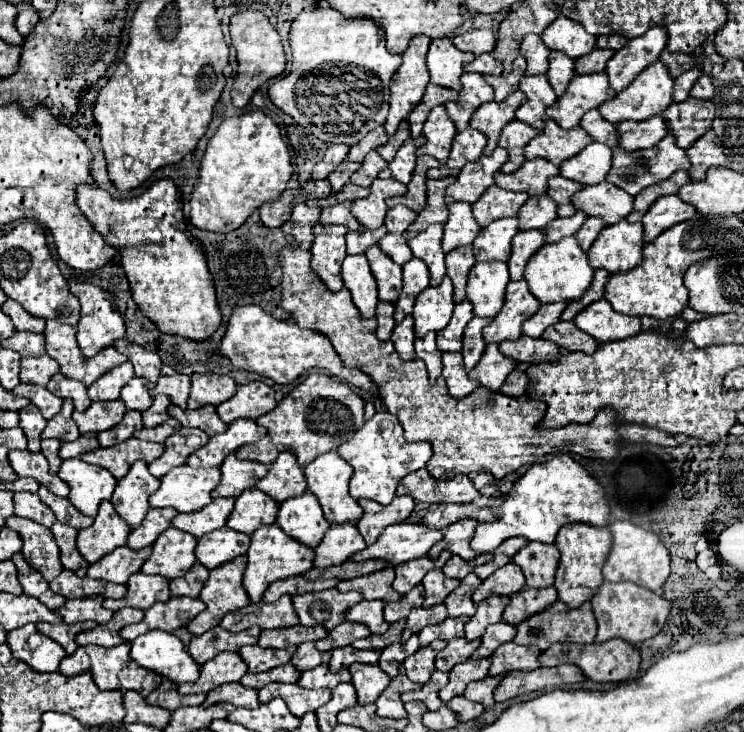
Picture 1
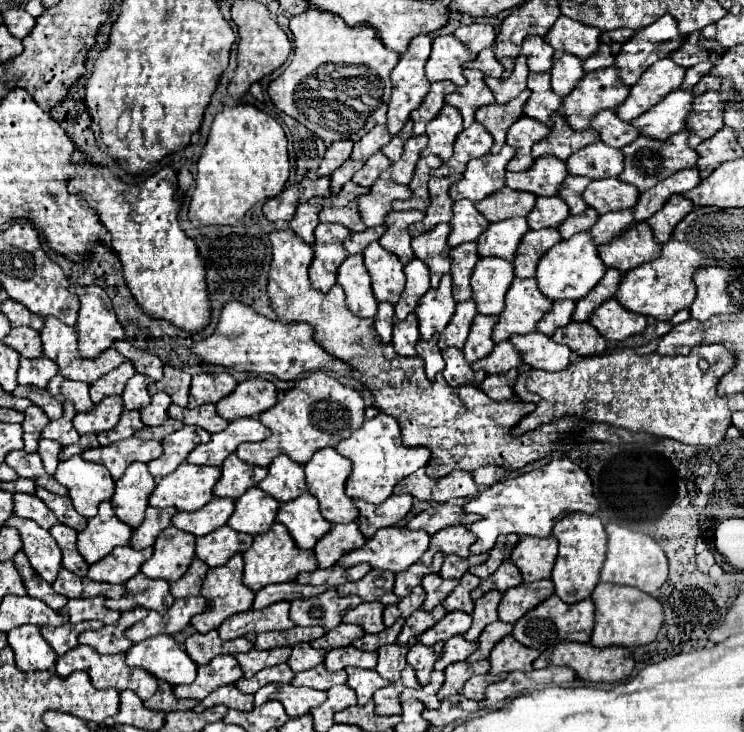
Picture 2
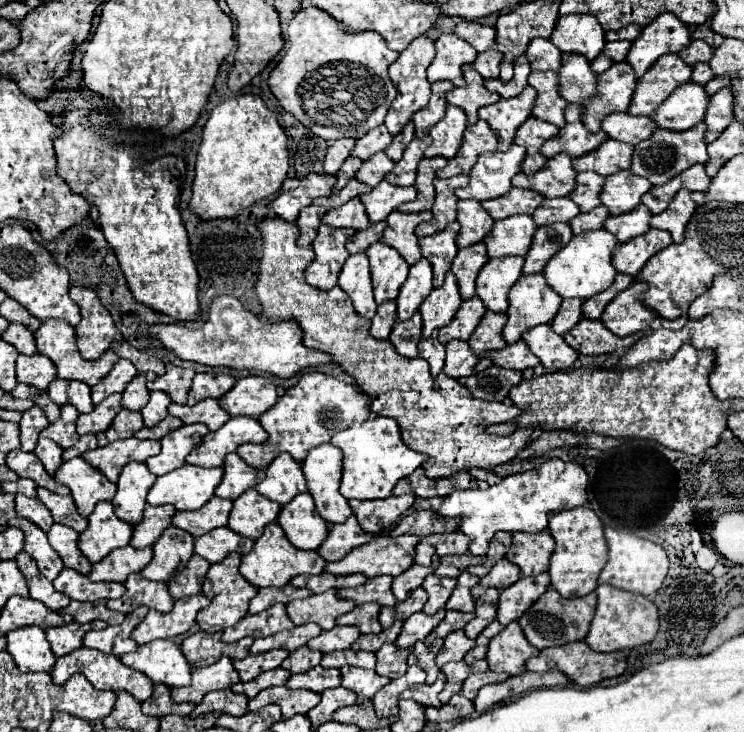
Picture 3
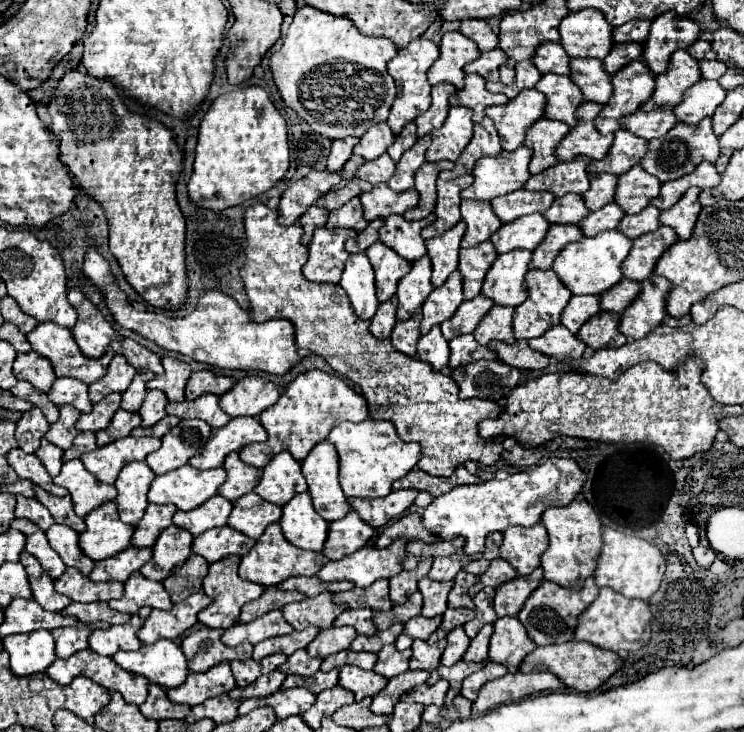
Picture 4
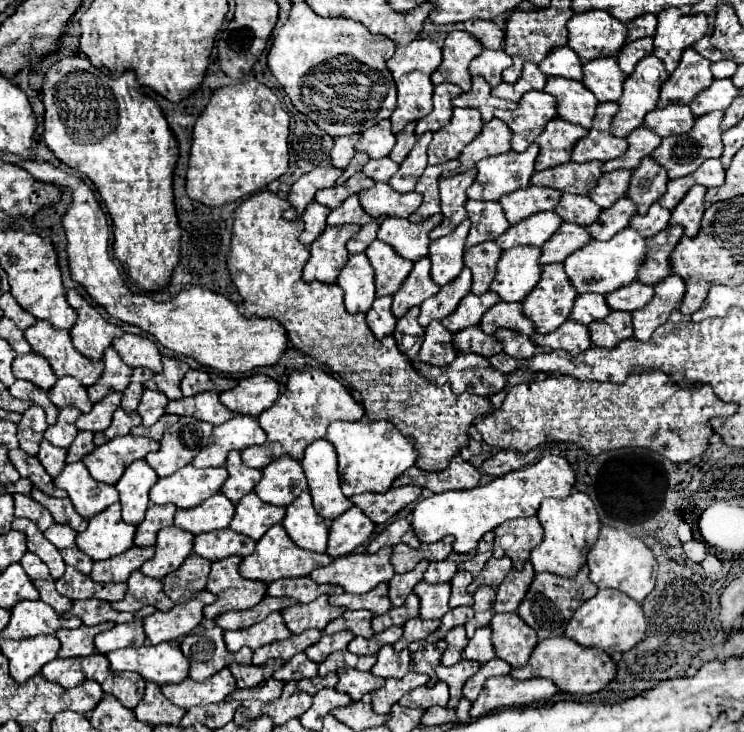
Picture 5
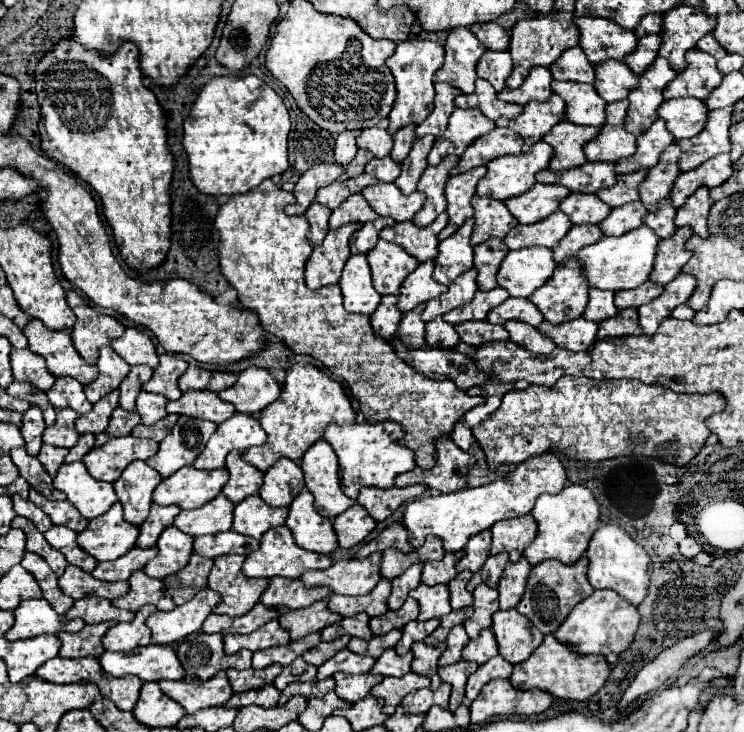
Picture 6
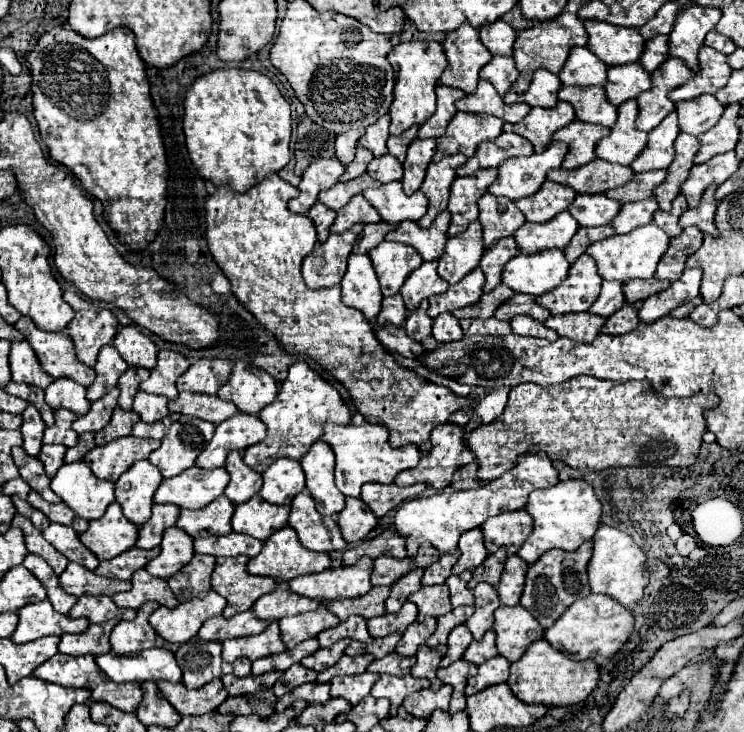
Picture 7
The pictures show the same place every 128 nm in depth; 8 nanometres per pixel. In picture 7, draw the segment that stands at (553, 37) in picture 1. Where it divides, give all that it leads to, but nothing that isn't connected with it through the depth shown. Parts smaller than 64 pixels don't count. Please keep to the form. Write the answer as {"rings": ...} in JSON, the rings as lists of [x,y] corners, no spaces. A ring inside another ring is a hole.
{"rings":[[[586,20],[586,48],[596,54],[606,66],[638,62],[644,50],[644,38],[636,28],[620,28],[600,20]]]}

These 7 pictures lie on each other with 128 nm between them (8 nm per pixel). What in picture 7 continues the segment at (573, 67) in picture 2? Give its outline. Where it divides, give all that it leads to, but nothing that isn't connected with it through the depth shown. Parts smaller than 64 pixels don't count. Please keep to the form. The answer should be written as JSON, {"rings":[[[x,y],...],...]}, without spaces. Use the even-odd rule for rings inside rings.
{"rings":[[[622,64],[620,68],[608,68],[608,80],[604,84],[606,98],[620,106],[622,102],[636,98],[640,92],[652,88],[650,74],[640,68],[640,64]]]}

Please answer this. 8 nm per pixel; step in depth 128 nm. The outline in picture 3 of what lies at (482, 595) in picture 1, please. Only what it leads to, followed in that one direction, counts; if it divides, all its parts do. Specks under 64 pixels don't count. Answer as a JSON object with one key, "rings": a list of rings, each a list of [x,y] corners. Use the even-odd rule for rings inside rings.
{"rings":[[[502,558],[498,564],[494,564],[494,568],[480,580],[482,588],[498,588],[504,590],[508,586],[512,586],[516,580],[520,580],[520,568],[516,568],[516,564],[510,564],[506,558]]]}

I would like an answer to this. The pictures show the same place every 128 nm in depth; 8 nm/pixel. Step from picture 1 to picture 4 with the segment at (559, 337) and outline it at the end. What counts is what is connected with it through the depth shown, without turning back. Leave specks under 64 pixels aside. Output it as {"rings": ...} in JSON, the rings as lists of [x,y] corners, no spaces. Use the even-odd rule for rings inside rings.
{"rings":[[[600,312],[592,316],[576,334],[592,350],[600,348],[620,348],[626,344],[626,338],[618,330],[618,314]]]}

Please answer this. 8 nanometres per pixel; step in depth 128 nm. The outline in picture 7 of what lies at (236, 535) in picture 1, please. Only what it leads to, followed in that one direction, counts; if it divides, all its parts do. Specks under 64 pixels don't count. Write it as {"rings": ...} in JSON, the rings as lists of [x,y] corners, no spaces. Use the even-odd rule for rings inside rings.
{"rings":[[[230,532],[226,536],[208,536],[208,538],[196,538],[194,550],[200,554],[210,556],[248,556],[254,558],[262,550],[262,542],[248,536],[248,534],[236,534]]]}

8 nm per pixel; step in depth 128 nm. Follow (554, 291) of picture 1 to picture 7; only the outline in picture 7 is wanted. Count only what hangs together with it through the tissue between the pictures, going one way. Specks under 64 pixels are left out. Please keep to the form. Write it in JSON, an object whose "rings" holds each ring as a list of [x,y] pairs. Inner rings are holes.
{"rings":[[[646,224],[628,234],[600,240],[598,244],[592,244],[586,250],[586,254],[596,260],[598,274],[604,280],[618,280],[618,282],[626,284],[628,280],[636,280],[636,278],[654,278],[658,260],[662,258],[662,254],[668,248],[668,240],[670,240],[670,236],[660,226]]]}

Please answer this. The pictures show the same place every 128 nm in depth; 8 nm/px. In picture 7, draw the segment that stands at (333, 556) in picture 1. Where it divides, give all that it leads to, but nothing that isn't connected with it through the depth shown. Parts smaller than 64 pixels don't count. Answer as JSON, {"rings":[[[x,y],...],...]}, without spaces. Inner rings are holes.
{"rings":[[[346,498],[346,508],[338,514],[338,526],[348,544],[366,538],[376,522],[378,518],[360,498]]]}

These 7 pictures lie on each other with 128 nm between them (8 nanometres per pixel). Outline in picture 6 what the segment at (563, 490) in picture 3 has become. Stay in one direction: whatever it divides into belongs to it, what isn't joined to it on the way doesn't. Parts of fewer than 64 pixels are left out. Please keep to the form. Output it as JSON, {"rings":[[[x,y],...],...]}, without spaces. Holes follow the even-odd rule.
{"rings":[[[546,452],[534,458],[528,458],[526,462],[514,466],[510,474],[478,488],[464,488],[454,494],[438,494],[438,496],[422,496],[418,500],[412,500],[406,506],[404,512],[404,526],[410,536],[410,544],[414,548],[420,548],[426,540],[426,536],[434,534],[442,538],[446,552],[458,552],[462,550],[468,540],[488,530],[492,524],[508,518],[518,518],[524,514],[530,514],[534,508],[534,502],[540,494],[558,494],[566,486],[566,468],[558,460],[554,452]]]}

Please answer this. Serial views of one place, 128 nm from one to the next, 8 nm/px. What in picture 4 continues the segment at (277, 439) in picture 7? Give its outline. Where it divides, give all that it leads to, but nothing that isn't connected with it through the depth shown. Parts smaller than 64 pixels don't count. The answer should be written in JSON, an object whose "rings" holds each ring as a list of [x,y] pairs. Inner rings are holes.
{"rings":[[[308,370],[284,390],[284,394],[278,398],[278,402],[270,408],[266,408],[260,414],[260,422],[268,432],[268,440],[264,444],[250,444],[240,450],[242,462],[264,468],[272,456],[278,452],[288,450],[294,460],[304,460],[308,452],[322,440],[328,438],[330,430],[346,420],[352,422],[362,422],[368,418],[368,404],[366,398],[356,394],[342,378],[326,374],[322,370]]]}

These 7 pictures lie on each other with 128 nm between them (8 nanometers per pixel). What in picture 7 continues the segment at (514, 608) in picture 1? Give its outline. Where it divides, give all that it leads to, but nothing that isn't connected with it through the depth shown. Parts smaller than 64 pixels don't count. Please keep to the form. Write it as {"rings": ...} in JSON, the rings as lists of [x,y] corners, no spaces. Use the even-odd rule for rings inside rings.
{"rings":[[[510,556],[506,560],[502,580],[498,584],[498,596],[500,596],[500,602],[504,606],[516,606],[518,604],[522,590],[524,590],[526,570],[528,570],[528,564],[522,558]]]}

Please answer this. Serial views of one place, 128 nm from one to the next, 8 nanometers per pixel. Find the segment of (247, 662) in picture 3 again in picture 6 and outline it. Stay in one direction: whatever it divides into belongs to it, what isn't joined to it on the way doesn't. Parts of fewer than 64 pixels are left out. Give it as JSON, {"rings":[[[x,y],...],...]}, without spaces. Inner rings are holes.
{"rings":[[[228,670],[228,680],[232,684],[234,692],[246,692],[246,690],[256,690],[264,686],[264,670]]]}

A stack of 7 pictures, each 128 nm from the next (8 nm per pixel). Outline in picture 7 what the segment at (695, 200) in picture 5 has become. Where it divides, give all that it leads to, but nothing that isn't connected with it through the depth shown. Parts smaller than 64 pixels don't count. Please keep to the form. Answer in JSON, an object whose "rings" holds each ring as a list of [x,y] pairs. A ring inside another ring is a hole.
{"rings":[[[708,186],[700,198],[700,206],[698,208],[690,208],[686,210],[682,216],[680,216],[680,226],[686,228],[686,226],[696,226],[700,228],[704,234],[710,234],[710,236],[718,236],[720,232],[716,230],[714,226],[714,212],[716,212],[716,198],[714,198],[714,190],[716,186]]]}

